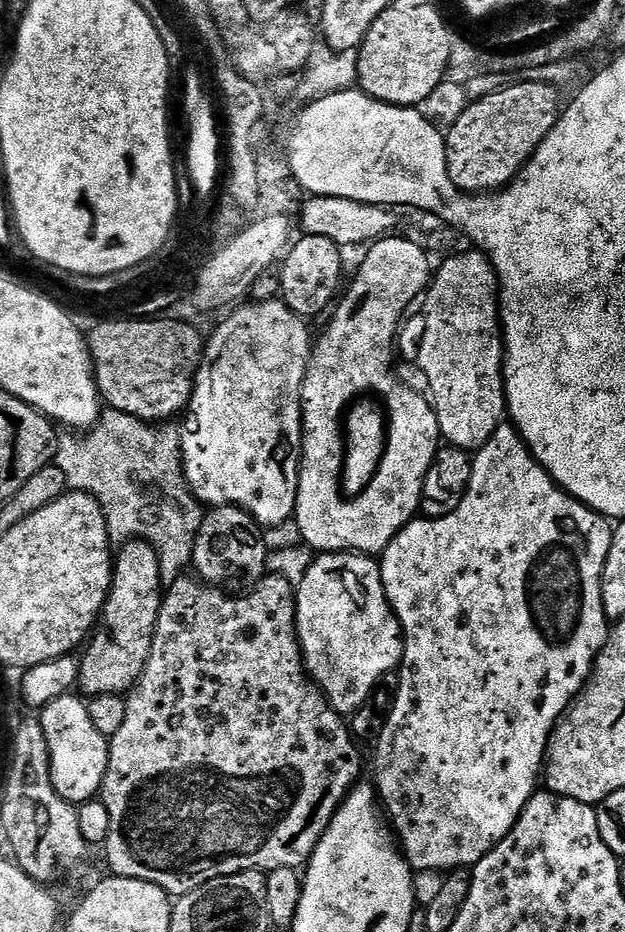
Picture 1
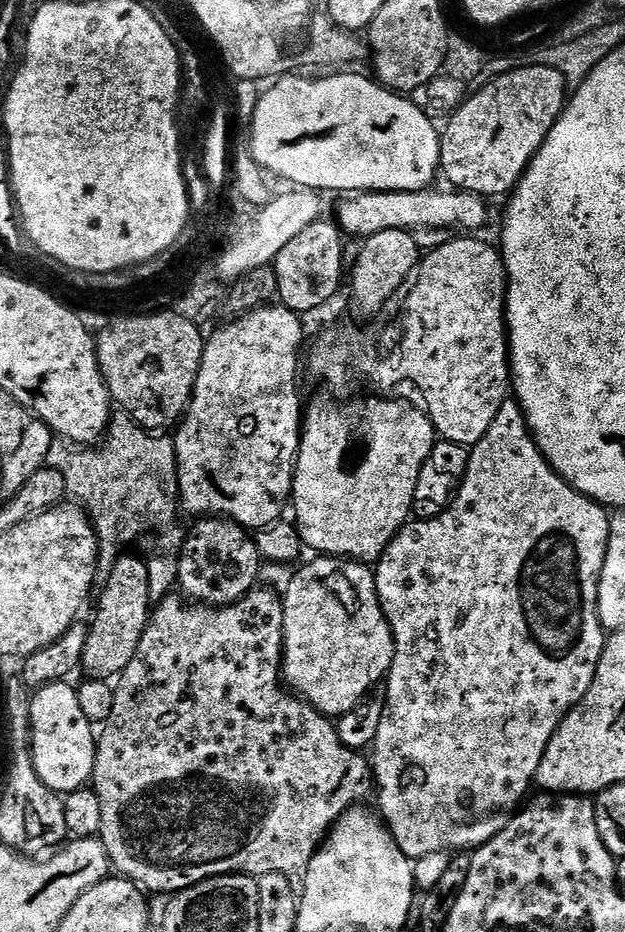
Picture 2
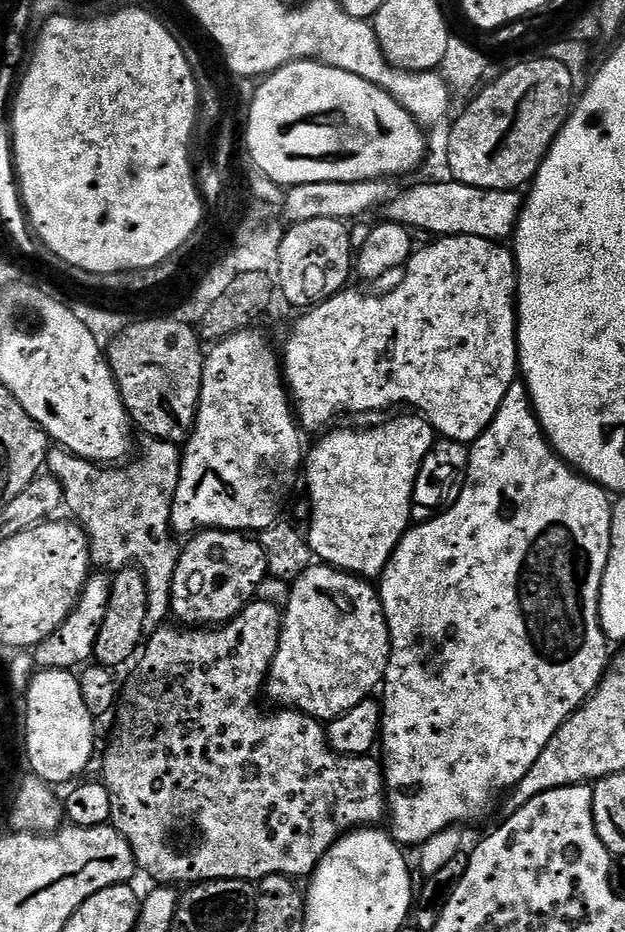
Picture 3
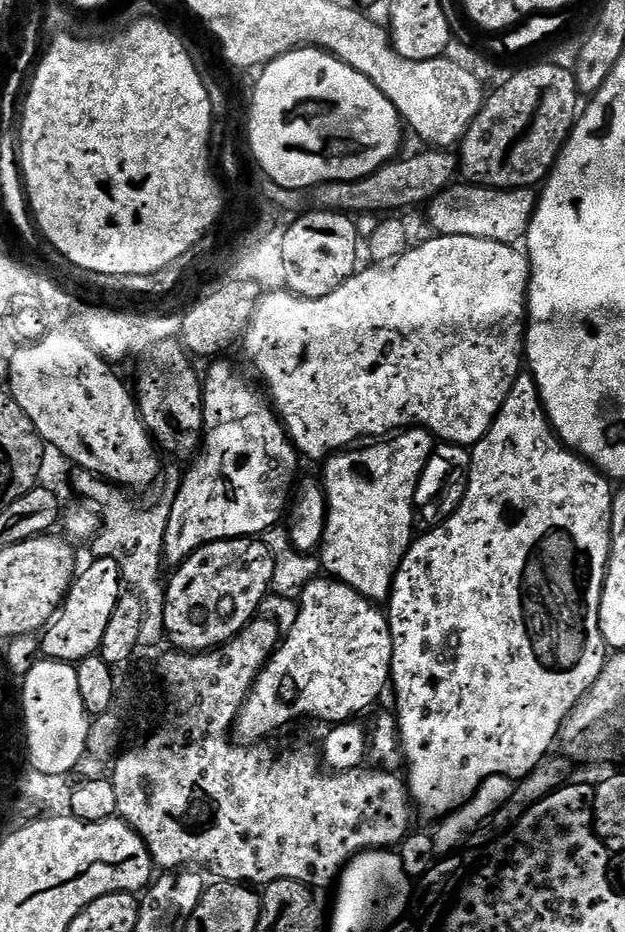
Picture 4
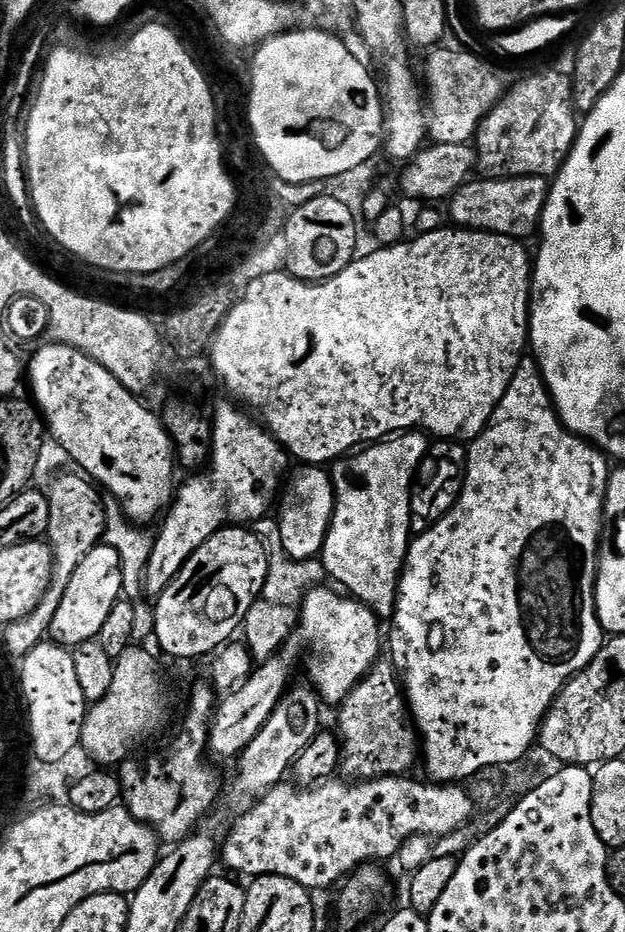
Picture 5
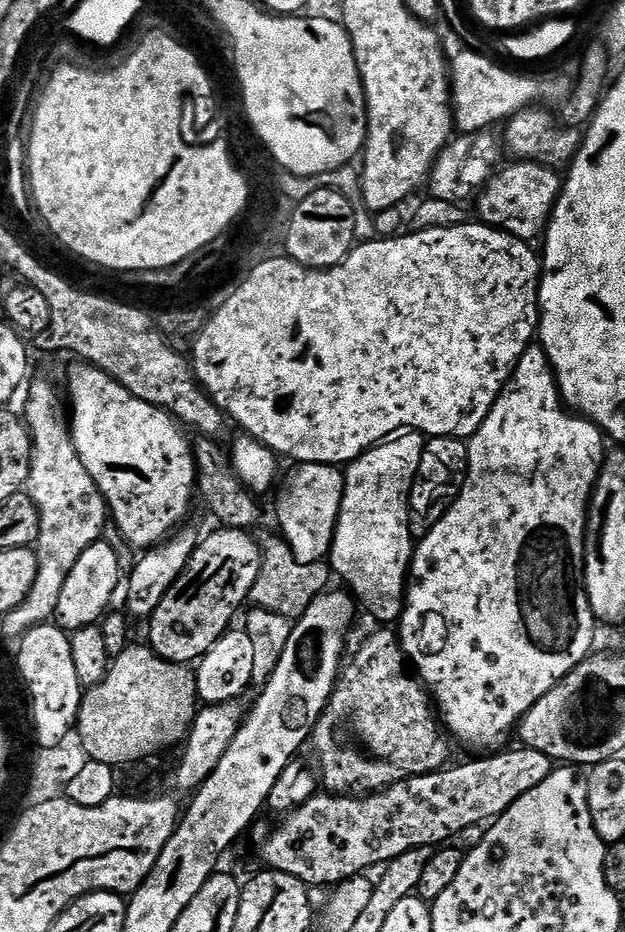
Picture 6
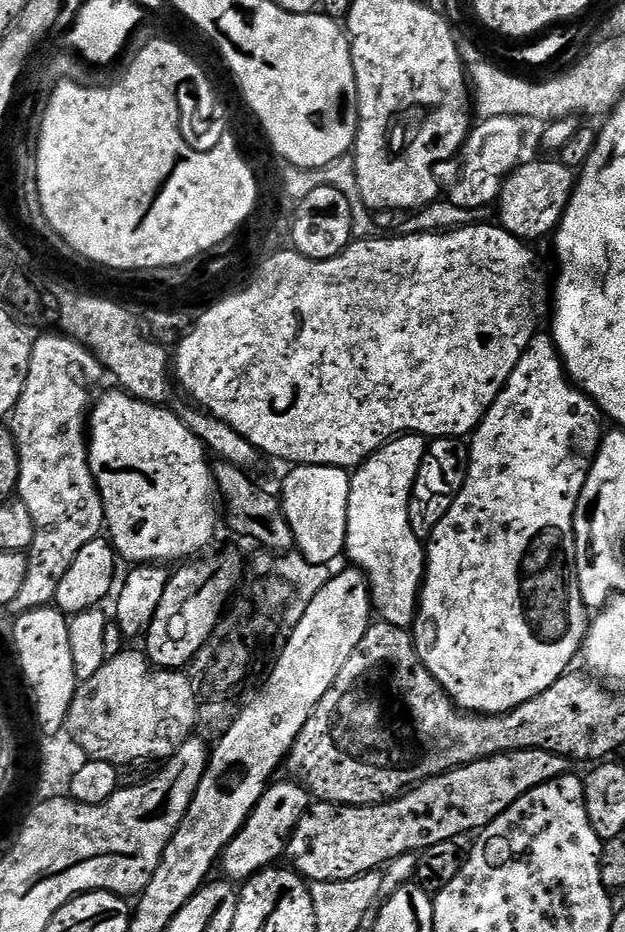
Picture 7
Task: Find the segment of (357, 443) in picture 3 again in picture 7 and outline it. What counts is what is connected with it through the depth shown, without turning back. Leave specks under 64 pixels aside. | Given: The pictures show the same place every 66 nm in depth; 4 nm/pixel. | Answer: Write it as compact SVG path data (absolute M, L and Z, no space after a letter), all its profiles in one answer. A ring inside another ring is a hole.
M401 434L388 441L383 448L368 457L351 473L349 482L349 516L346 526L344 552L351 563L368 577L375 615L390 626L411 629L416 623L416 610L420 606L420 589L424 586L426 548L421 537L414 534L408 520L408 507L412 501L412 488L418 470L424 464L426 440L415 434Z

